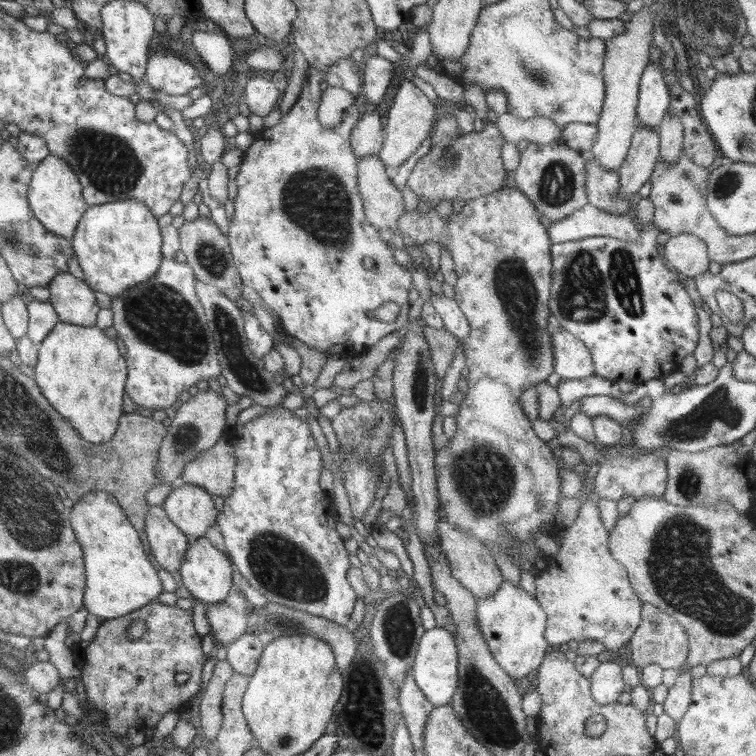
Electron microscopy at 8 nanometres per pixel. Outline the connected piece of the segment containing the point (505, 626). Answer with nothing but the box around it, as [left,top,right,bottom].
[476,580,551,685]

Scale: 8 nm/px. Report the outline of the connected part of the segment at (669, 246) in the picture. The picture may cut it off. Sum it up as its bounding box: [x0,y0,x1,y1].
[661,233,708,276]

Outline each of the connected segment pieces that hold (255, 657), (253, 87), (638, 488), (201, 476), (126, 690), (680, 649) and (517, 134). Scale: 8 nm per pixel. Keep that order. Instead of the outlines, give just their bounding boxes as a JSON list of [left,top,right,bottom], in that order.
[[226,634,265,676],[242,77,280,117],[531,418,667,503],[180,433,236,500],[76,600,207,736],[629,602,689,669],[496,112,561,144]]

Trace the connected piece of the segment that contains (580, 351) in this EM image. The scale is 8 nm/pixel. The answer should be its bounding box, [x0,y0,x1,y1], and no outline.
[551,328,595,380]

